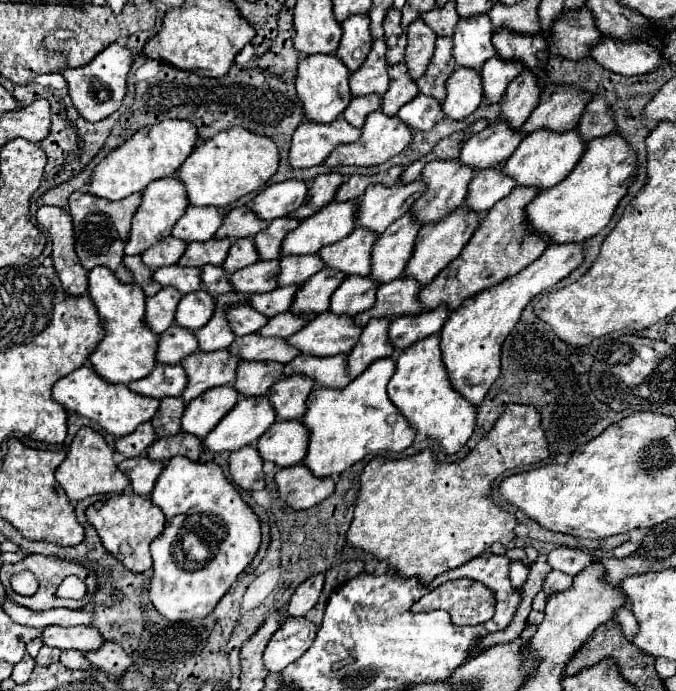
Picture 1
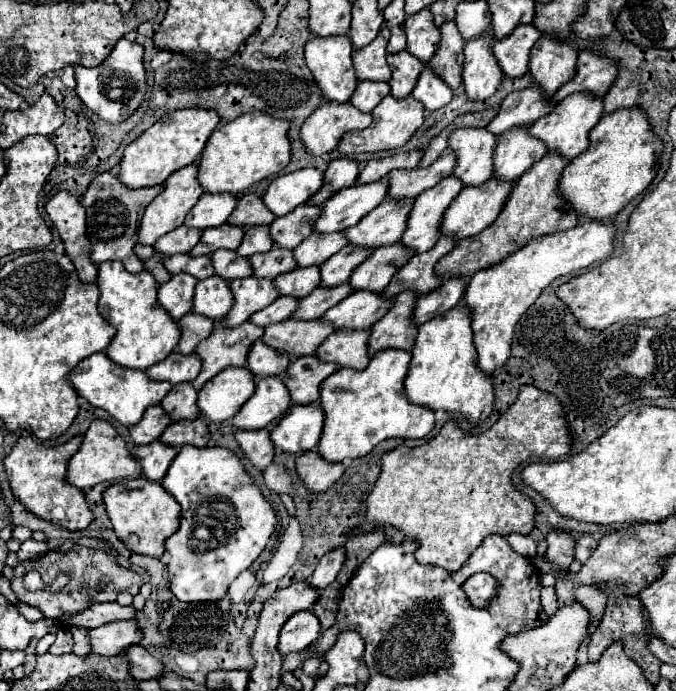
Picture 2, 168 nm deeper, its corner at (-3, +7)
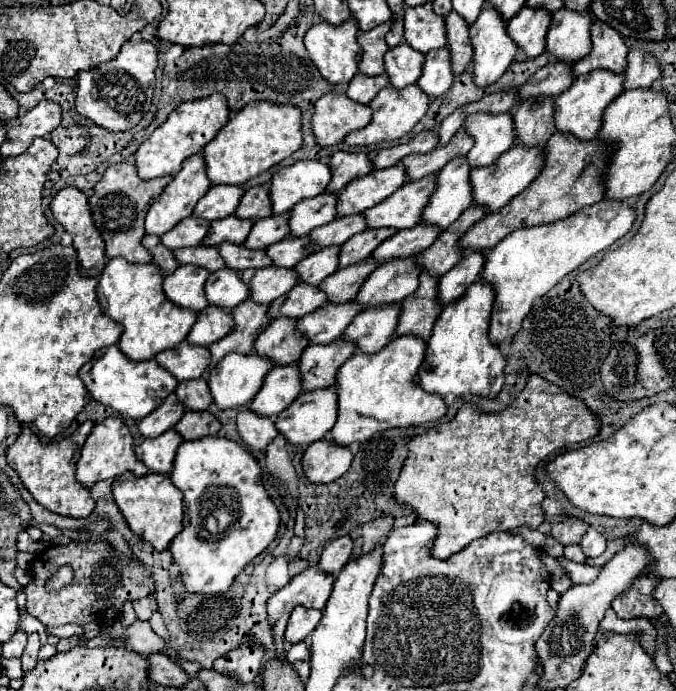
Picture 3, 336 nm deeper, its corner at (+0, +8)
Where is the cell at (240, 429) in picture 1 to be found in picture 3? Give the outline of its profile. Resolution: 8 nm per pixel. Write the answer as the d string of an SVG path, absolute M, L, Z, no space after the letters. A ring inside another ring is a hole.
M298 363L294 365L282 365L274 367L258 391L258 395L252 399L250 409L264 417L276 417L280 415L298 395L302 393L302 383L298 377Z

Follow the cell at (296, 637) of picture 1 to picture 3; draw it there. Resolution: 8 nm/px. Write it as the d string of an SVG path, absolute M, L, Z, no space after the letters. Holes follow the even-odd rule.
M294 607L292 615L288 619L288 625L286 625L286 641L290 641L290 643L304 641L316 629L320 617L322 617L322 611Z

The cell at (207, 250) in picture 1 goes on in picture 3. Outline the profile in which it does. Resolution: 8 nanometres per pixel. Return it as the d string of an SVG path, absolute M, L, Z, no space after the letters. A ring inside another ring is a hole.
M230 215L230 217L224 217L224 219L216 219L212 221L210 225L210 231L206 233L204 237L204 245L220 245L224 241L230 241L230 243L244 243L250 229L252 229L254 221L250 219L238 219L236 215Z

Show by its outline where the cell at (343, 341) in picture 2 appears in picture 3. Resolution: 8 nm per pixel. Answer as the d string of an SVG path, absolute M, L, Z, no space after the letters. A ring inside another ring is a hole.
M390 303L384 307L364 309L354 317L342 337L356 341L362 353L378 353L394 339L394 325L398 325L398 305L400 303Z

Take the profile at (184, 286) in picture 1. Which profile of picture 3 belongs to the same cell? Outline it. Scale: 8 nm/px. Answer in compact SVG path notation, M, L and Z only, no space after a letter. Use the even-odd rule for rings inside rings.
M198 245L198 247L184 247L184 249L176 249L174 257L178 259L178 263L186 265L200 265L206 267L208 271L218 271L222 267L226 267L226 263L222 261L218 247L206 247L206 245Z

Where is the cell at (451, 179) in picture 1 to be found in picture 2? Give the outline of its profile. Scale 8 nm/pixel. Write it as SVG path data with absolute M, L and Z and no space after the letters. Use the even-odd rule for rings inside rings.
M459 128L453 130L449 136L449 150L457 156L457 164L451 172L451 176L459 178L463 186L481 186L487 182L493 174L493 150L495 150L497 138L489 134L485 128Z

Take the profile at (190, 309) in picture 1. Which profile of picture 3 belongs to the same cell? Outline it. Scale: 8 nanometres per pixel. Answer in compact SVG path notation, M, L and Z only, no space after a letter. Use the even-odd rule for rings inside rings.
M220 269L210 273L206 281L206 297L212 305L218 305L222 309L234 309L242 301L246 301L250 295L250 289L246 289L246 283L240 277L240 271L234 269Z

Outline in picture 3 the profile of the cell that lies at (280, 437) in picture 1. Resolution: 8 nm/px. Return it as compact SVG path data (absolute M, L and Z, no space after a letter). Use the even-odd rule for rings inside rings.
M334 385L330 389L318 389L314 393L300 393L294 403L284 409L276 419L276 429L292 443L292 445L310 445L322 437L334 427L338 413L338 395L334 393Z

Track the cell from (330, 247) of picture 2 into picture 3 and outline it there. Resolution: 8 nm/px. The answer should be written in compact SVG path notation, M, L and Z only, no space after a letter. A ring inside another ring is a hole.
M350 215L350 217L340 217L334 219L322 227L316 227L310 237L320 245L320 247L328 247L328 245L342 245L346 243L352 235L366 231L366 221L362 221L362 215Z

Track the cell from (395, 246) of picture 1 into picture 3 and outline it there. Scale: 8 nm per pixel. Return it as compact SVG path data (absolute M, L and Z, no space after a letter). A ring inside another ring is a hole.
M464 155L446 163L438 175L438 189L430 199L430 205L424 209L424 223L446 229L460 217L464 209L474 205L470 171L472 169L466 165Z

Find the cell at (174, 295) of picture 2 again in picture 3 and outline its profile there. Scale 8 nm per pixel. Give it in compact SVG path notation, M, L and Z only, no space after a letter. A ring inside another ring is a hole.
M180 265L172 275L164 279L164 293L172 303L184 309L202 311L210 305L204 293L204 283L208 275L210 271L198 265Z

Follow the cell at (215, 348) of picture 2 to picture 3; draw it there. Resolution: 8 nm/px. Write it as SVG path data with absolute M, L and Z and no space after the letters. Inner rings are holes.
M246 299L244 303L232 309L236 327L232 333L228 333L228 337L210 345L212 365L208 369L212 369L230 351L236 351L242 355L254 353L254 341L258 333L270 325L270 317L266 317L266 309L270 309L270 305L254 305L254 301L250 299Z

